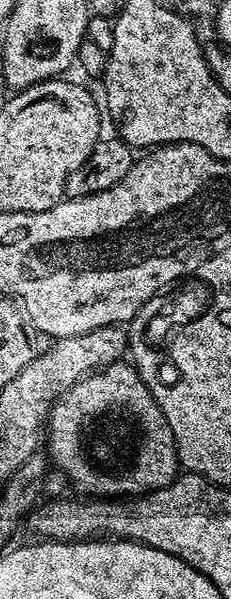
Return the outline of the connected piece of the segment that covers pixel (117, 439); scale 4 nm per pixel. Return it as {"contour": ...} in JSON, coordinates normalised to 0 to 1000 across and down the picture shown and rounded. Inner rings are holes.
{"contour":[[[485,608],[338,638],[229,674],[199,705],[203,755],[234,776],[364,821],[351,825],[416,833],[671,823],[771,795],[736,706],[719,706],[610,618],[537,608]]]}

